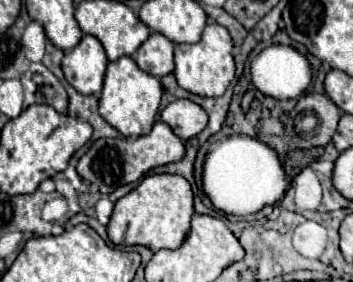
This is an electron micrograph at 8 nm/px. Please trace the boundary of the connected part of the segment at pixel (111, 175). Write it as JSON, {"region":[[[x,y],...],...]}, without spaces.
{"region":[[[155,123],[151,133],[141,137],[129,137],[129,139],[97,139],[89,151],[79,159],[77,173],[95,189],[99,189],[103,195],[113,193],[117,187],[139,181],[147,171],[181,161],[185,157],[185,143],[169,129],[165,123]]]}

